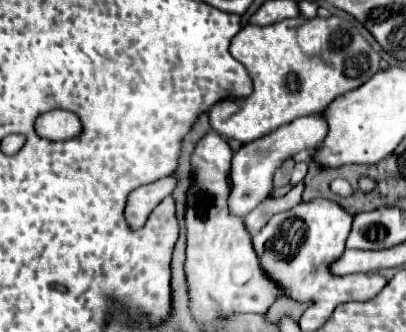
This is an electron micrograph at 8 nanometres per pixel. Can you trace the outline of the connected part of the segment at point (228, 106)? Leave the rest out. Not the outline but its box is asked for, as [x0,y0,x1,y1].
[209,17,381,143]

